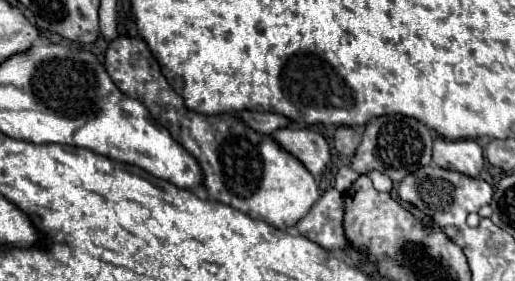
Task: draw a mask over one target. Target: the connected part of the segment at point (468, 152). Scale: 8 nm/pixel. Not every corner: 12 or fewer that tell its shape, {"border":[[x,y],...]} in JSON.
{"border":[[434,139],[438,167],[478,177],[482,147],[474,139]]}

